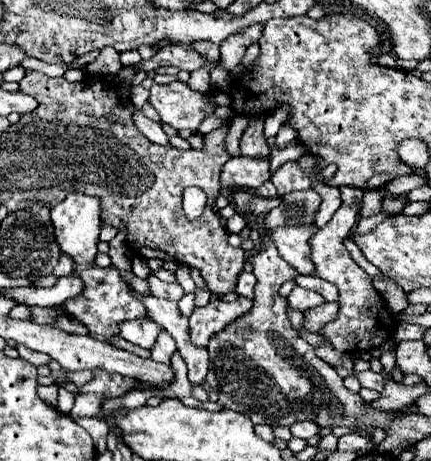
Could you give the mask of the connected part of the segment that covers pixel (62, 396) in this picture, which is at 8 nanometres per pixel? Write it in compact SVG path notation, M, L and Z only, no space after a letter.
M61 387L59 397L57 397L57 409L63 413L69 413L73 403L75 403L75 393L69 393L65 387Z

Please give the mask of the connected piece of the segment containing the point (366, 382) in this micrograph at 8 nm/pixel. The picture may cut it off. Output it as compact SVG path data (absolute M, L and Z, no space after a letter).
M361 371L361 373L355 373L355 377L359 379L359 383L363 387L377 389L377 391L383 389L383 377L379 373L375 373L375 371Z

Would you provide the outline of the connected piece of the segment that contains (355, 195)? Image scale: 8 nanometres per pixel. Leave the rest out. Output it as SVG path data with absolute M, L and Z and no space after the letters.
M351 186L340 187L341 199L343 199L342 204L352 205L353 203L358 203L362 201L364 192L362 190L353 190L359 189Z

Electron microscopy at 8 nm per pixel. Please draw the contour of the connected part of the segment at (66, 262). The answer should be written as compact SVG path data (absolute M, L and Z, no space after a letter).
M63 253L63 255L61 255L61 259L59 259L59 265L53 269L53 273L55 273L57 277L61 277L61 275L69 275L69 273L73 271L73 265L75 265L75 263L73 263L73 259L71 259L69 255L65 255L65 253Z

